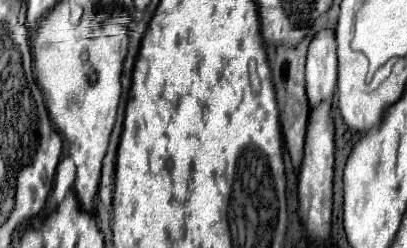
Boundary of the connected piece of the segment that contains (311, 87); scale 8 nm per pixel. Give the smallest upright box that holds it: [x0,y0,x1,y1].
[306,28,336,106]

